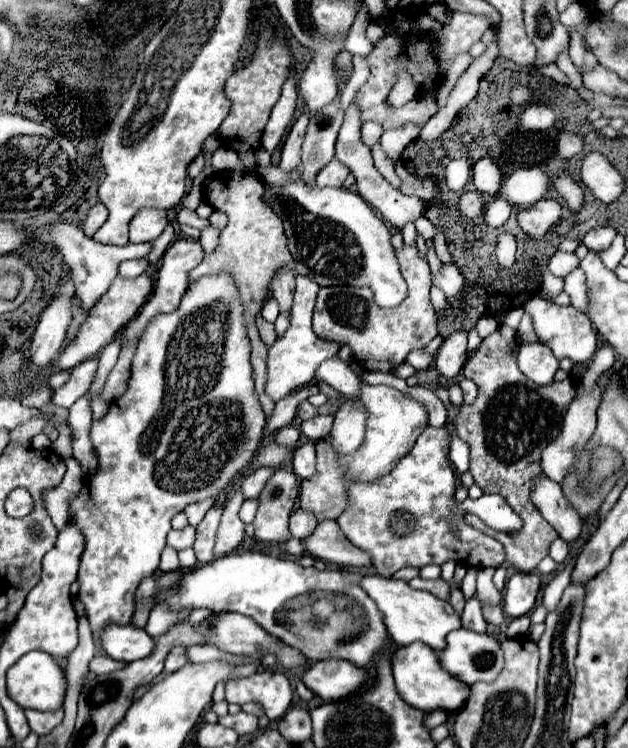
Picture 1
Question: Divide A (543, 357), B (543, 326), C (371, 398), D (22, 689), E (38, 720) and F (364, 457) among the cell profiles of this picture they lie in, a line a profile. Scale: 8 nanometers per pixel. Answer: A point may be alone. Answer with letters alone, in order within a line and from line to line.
A
B
C F
D
E

